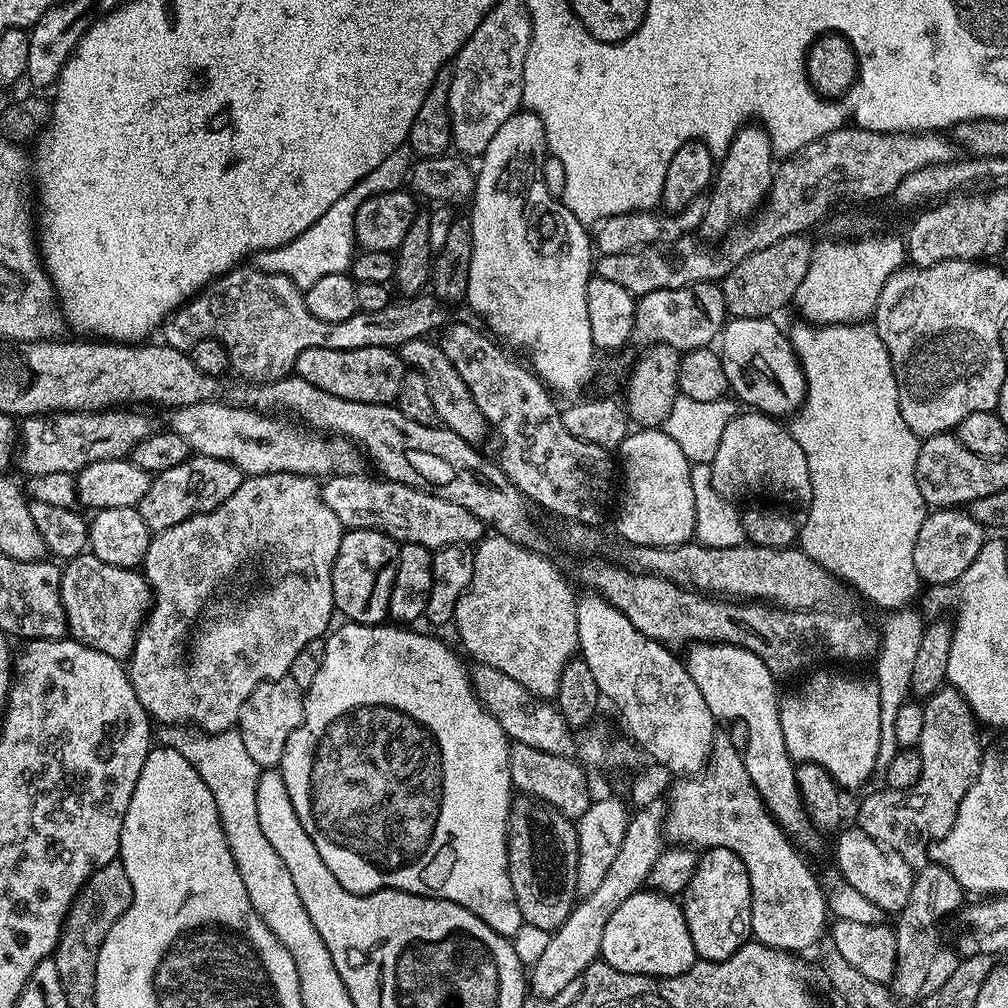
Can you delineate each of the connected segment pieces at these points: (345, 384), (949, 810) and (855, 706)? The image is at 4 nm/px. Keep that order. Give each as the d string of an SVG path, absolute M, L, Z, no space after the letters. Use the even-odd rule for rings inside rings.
M362 346L358 350L326 350L307 348L298 354L295 375L301 376L310 386L326 390L326 394L346 398L350 402L395 405L400 399L400 387L406 365L399 351L382 346Z
M942 687L927 697L923 705L926 719L918 745L922 758L922 774L918 782L909 788L884 786L881 792L870 793L861 802L855 820L870 838L902 854L914 870L929 863L932 845L939 844L950 826L954 826L958 806L962 806L962 798L966 798L966 790L970 790L982 763L980 740L976 737L978 721L957 688Z
M816 670L812 677L809 678L805 684L800 684L796 689L793 690L792 693L787 697L786 695L781 699L780 702L780 721L782 722L782 738L786 738L786 750L790 754L790 758L796 764L805 764L806 762L814 762L818 766L822 766L828 773L834 778L834 782L840 785L841 789L848 790L848 788L860 788L864 783L867 782L868 779L871 778L872 772L875 773L877 771L876 767L876 759L878 758L878 746L880 745L880 684L877 681L872 680L863 680L860 676L847 676L844 672L820 672L824 670Z

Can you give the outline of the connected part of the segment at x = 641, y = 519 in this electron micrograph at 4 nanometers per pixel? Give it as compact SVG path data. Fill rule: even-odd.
M638 428L631 431L618 449L624 466L624 486L614 506L614 524L617 532L629 545L650 545L652 548L671 548L674 545L689 543L696 533L694 522L694 490L690 484L692 463L662 428Z

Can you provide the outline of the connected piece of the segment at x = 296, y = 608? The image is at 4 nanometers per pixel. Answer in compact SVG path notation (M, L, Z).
M270 472L245 478L242 486L238 486L238 490L234 490L234 494L230 494L230 498L226 498L226 502L222 502L222 506L212 512L191 516L186 518L186 522L178 522L178 526L170 526L155 533L142 565L142 575L152 588L152 607L144 617L144 625L140 627L140 633L132 646L132 655L126 661L128 677L138 694L138 702L142 702L149 717L160 726L191 726L207 733L235 729L246 698L254 694L257 686L267 680L277 680L288 675L298 650L302 650L306 642L321 639L329 631L328 623L336 612L332 589L334 558L338 558L338 546L345 531L338 514L334 514L334 510L326 506L322 484L317 477L299 476L290 472Z

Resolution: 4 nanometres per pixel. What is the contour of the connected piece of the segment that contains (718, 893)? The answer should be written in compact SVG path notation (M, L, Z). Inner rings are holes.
M725 848L701 851L688 888L682 894L682 907L697 957L714 961L730 958L746 943L752 930L750 874L746 874L742 858Z

